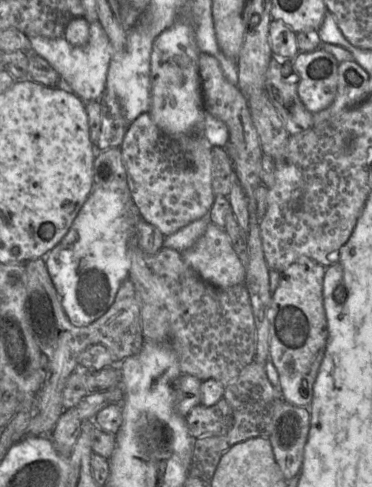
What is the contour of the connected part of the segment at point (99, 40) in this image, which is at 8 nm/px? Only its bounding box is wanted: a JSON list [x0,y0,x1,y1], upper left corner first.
[28,21,113,102]

